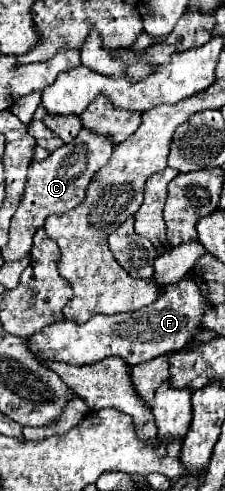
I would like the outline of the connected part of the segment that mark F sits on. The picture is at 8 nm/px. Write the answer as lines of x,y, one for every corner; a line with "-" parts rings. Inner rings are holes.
184,278
178,284
164,286
162,298
158,298
152,306
146,306
144,310
114,314
112,318
96,314
84,324
76,324
74,320
62,320
46,326
40,334
28,338
28,348
32,354
40,356
40,362
56,360
84,366
100,362
106,356
120,356
130,366
134,366
148,362
156,356
182,350
182,346
188,344
200,328
198,318
204,316
204,310
208,310
208,304
204,302
204,298
200,298
198,286
190,278

